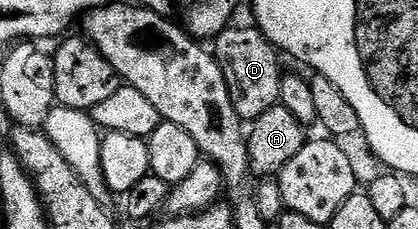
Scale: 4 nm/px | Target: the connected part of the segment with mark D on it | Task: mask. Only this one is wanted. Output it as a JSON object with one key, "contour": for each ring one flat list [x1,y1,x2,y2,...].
{"contour":[[233,24,214,39,214,57,222,68,222,76,230,92,230,101,233,102,234,112,238,112,241,122,251,124,258,116,262,116,262,112,270,112,270,108,277,106,282,77,281,55,272,45,269,35,262,33,252,24]]}

